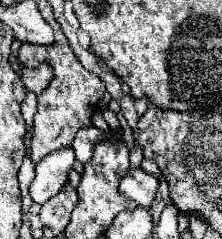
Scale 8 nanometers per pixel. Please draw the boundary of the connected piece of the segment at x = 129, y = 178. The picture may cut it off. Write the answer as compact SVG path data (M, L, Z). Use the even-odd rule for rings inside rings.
M129 169L127 175L120 181L119 193L135 201L137 207L149 209L155 199L157 187L159 187L157 177L145 173L143 169Z

